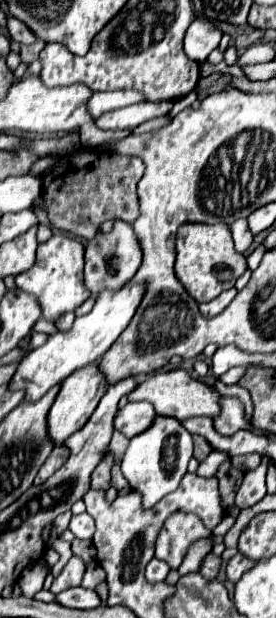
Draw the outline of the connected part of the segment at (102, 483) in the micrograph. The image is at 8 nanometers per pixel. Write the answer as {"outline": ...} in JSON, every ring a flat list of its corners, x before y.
{"outline":[[109,453,91,475,91,489,103,489,107,491,111,487,111,465,113,465,113,453]]}

